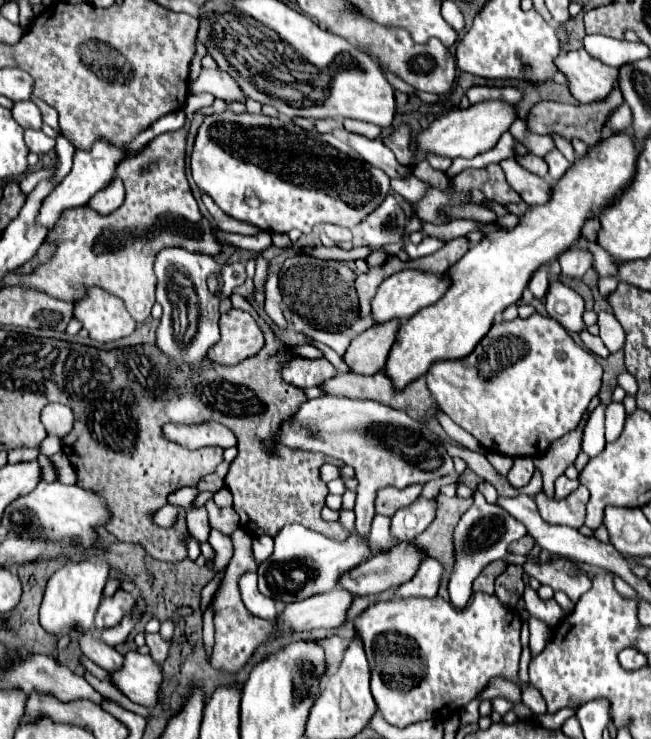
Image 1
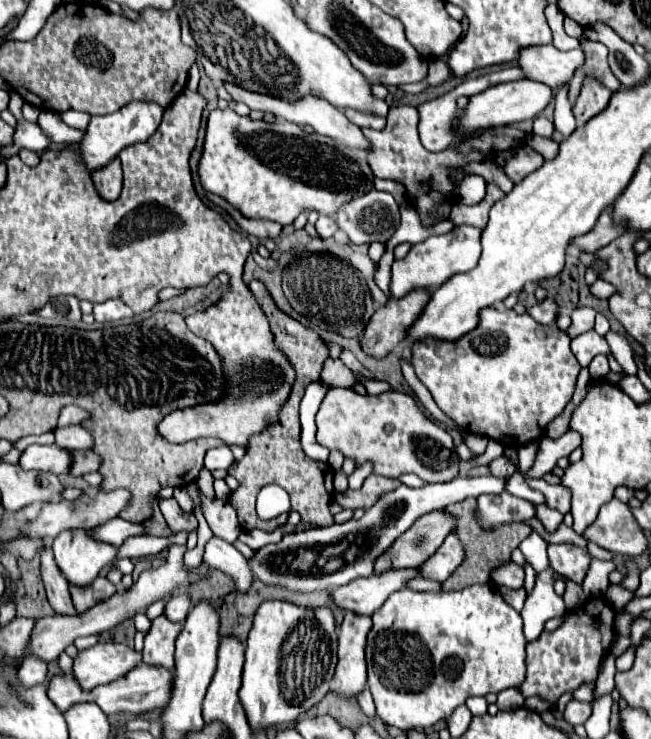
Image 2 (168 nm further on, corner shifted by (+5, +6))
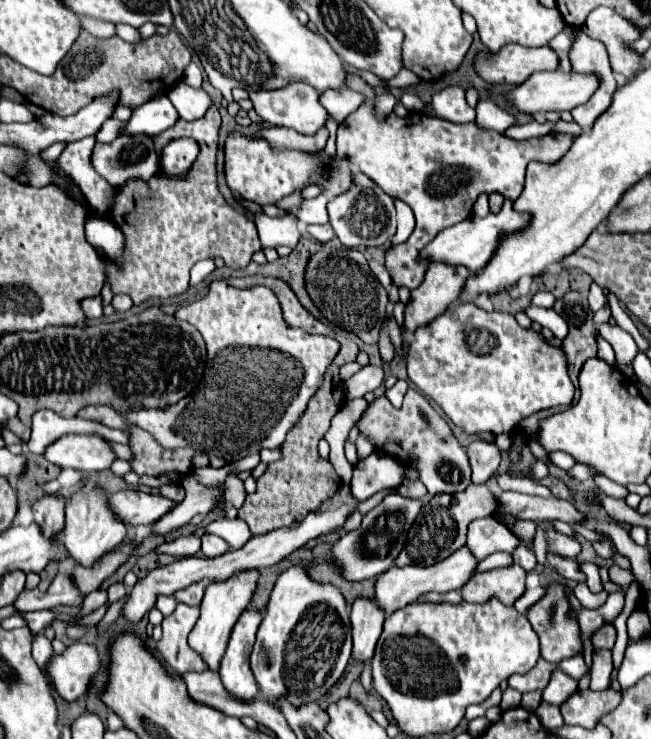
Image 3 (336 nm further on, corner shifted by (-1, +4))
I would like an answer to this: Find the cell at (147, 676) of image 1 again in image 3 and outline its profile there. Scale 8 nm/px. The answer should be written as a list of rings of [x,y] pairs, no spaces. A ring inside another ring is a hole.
[[[74,642],[64,654],[56,654],[48,664],[48,674],[54,682],[54,688],[68,702],[86,696],[98,672],[98,650],[86,642]]]

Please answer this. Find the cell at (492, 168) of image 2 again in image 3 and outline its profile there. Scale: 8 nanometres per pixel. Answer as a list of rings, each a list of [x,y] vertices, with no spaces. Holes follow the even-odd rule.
[[[506,199],[502,210],[498,214],[488,214],[486,218],[470,216],[468,220],[462,220],[460,224],[444,228],[428,244],[428,248],[424,248],[420,258],[428,260],[428,262],[442,262],[442,264],[448,264],[448,266],[464,266],[470,272],[478,272],[488,262],[488,258],[492,258],[492,254],[496,250],[496,244],[498,244],[498,232],[520,230],[520,228],[524,228],[524,224],[528,224],[528,214],[516,212],[516,210],[512,210],[512,206],[513,202]]]

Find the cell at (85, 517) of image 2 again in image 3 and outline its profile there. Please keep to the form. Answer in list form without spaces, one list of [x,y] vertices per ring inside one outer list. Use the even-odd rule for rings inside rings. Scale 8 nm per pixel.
[[[122,490],[108,496],[112,512],[130,526],[150,526],[168,510],[172,510],[172,502],[164,496],[154,496],[142,490]]]

